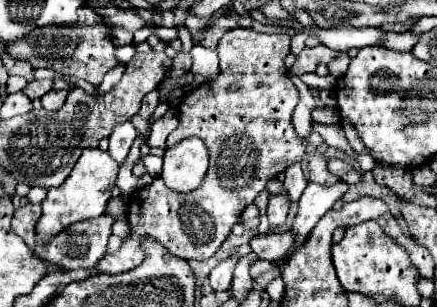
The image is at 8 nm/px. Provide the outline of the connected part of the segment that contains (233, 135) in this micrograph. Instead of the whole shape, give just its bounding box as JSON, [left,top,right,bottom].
[96,27,306,275]

